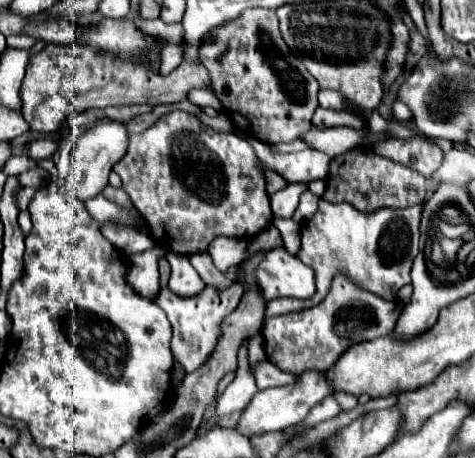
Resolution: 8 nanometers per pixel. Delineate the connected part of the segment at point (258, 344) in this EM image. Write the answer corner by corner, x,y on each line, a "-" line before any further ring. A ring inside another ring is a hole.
256,334
256,336
248,338
248,366
250,366
250,370
252,370
252,364
260,364
260,360
266,360
264,338
262,338
262,334

